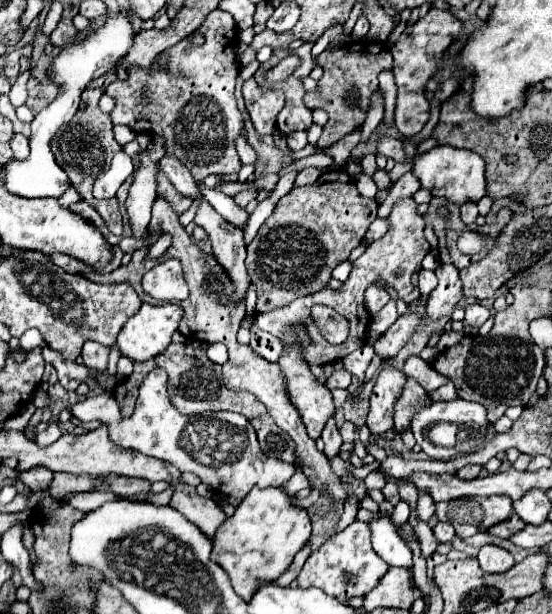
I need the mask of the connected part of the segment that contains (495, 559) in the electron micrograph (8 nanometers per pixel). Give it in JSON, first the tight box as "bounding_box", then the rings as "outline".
{"bounding_box":[478,546,516,574],"outline":[[[482,546],[478,554],[478,562],[480,562],[480,568],[488,574],[506,572],[516,564],[514,556],[508,550],[498,548],[498,546]]]}

